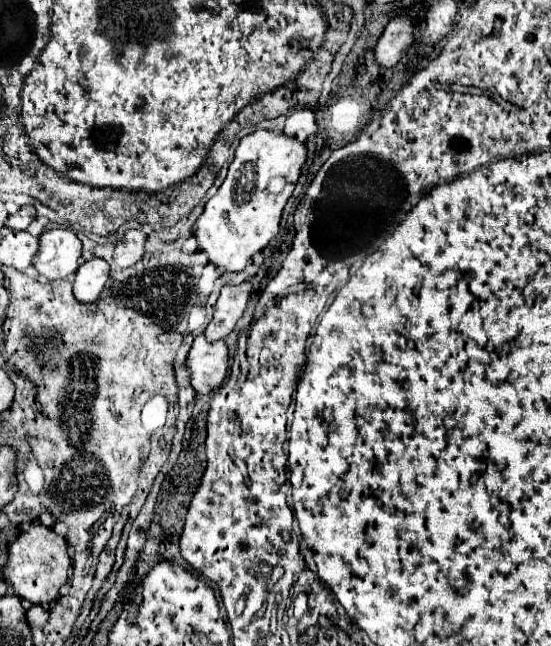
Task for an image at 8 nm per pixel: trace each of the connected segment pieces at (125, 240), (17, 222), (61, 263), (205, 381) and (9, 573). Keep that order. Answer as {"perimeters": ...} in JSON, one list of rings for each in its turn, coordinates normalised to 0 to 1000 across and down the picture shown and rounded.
{"perimeters":[[[[249,354],[227,358],[227,364],[212,373],[205,401],[216,413],[238,413],[260,398],[260,379],[263,379],[263,361]]],[[[42,317],[31,330],[13,336],[9,351],[24,354],[24,358],[42,358],[42,354],[49,354],[56,348],[60,339],[64,339],[64,320],[60,317]]],[[[93,354],[71,367],[71,392],[64,395],[60,413],[85,435],[125,432],[143,413],[143,398],[147,373],[140,364],[125,354]]],[[[354,519],[336,568],[347,584],[347,599],[358,611],[379,611],[408,590],[416,568],[416,540],[408,528],[379,531],[372,519]]],[[[53,810],[34,819],[34,828],[24,841],[13,844],[16,865],[5,875],[5,893],[20,906],[24,918],[53,933],[82,937],[107,921],[107,912],[125,899],[129,862],[122,859],[118,834],[107,831],[96,819],[71,810]]]]}

